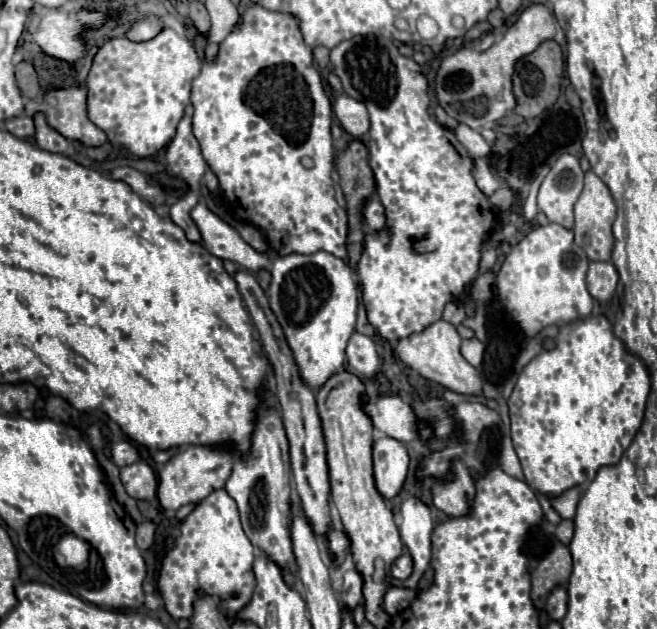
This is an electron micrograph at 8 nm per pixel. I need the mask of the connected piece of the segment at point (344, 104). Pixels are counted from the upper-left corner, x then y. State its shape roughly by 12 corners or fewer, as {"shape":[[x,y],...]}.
{"shape":[[342,94],[334,114],[342,128],[358,138],[368,132],[368,110]]}

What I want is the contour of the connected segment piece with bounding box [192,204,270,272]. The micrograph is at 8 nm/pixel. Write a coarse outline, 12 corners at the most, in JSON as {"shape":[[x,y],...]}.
{"shape":[[204,204],[192,220],[206,250],[250,272],[270,266]]}

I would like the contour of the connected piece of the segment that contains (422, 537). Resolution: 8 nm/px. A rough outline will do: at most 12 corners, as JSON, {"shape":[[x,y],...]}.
{"shape":[[418,496],[400,506],[400,538],[414,558],[416,584],[430,564],[430,506]]}

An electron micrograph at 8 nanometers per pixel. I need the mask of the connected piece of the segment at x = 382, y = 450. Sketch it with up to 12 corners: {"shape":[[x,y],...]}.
{"shape":[[384,436],[374,442],[374,478],[384,498],[400,492],[408,450]]}

